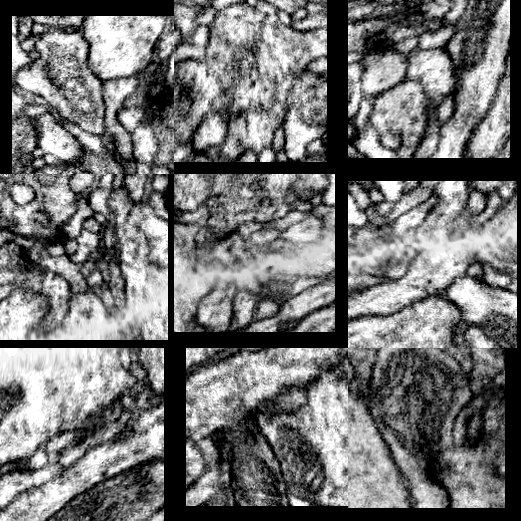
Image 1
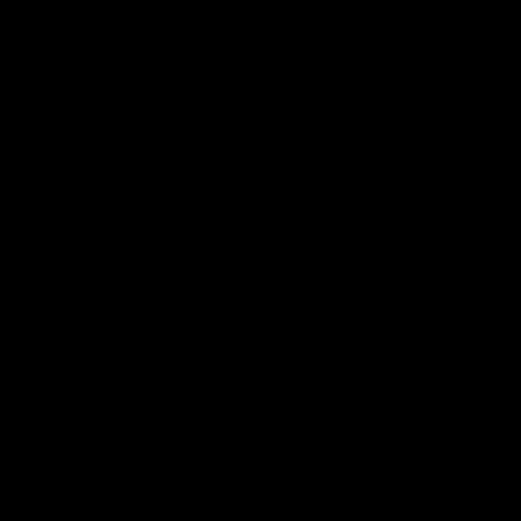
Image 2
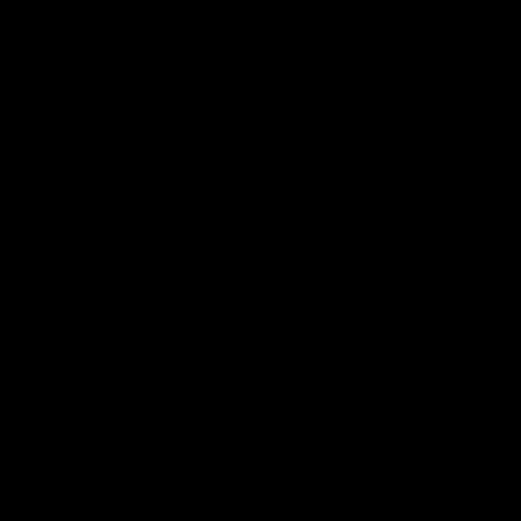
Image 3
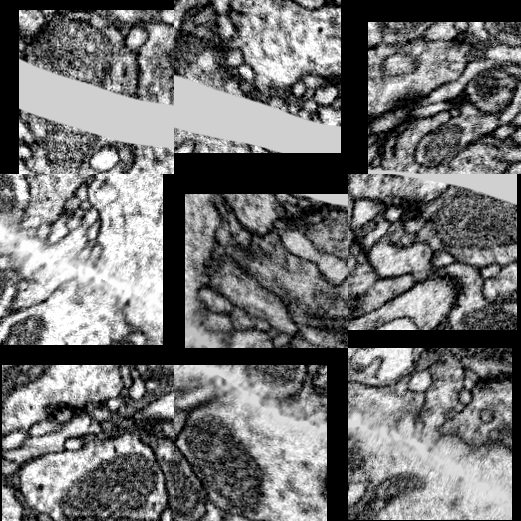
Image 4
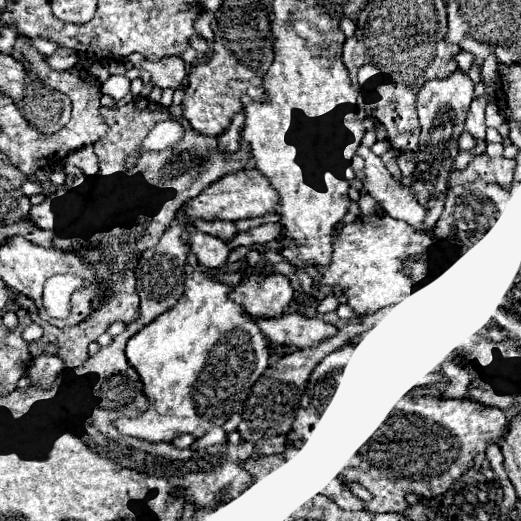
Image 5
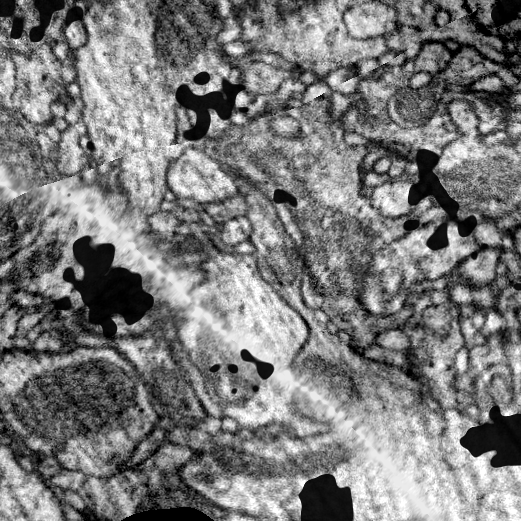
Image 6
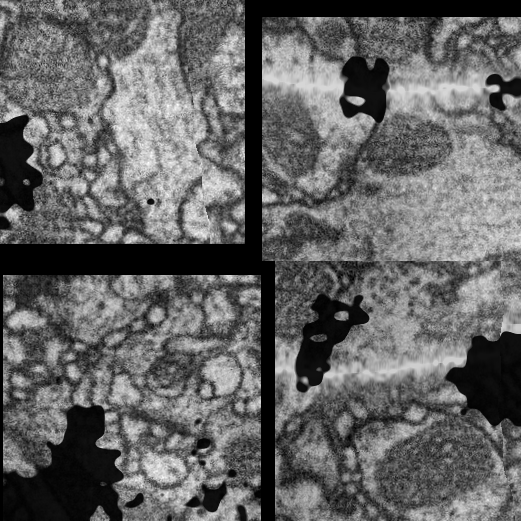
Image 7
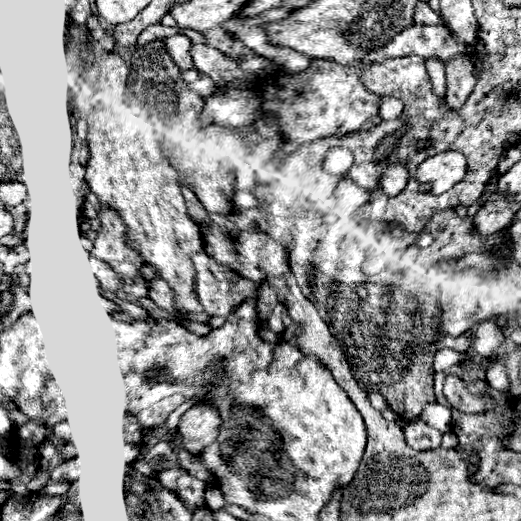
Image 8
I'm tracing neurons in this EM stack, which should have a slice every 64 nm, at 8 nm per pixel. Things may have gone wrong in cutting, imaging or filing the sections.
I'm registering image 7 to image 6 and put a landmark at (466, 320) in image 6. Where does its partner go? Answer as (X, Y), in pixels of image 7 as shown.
(510, 62)

